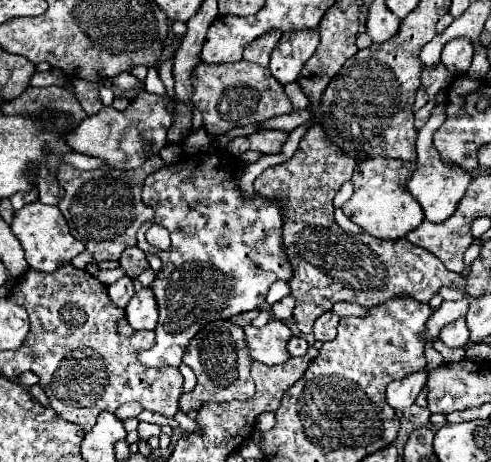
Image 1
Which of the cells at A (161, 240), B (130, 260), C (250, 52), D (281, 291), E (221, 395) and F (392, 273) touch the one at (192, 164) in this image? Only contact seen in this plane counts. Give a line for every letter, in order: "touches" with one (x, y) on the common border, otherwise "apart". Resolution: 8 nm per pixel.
A: touches (153, 245)
B: touches (141, 250)
C: apart
D: touches (272, 284)
E: touches (198, 332)
F: touches (282, 229)

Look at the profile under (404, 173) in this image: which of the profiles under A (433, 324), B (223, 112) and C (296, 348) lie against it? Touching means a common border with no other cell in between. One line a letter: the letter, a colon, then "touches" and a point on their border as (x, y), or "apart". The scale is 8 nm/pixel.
A: apart
B: apart
C: apart

